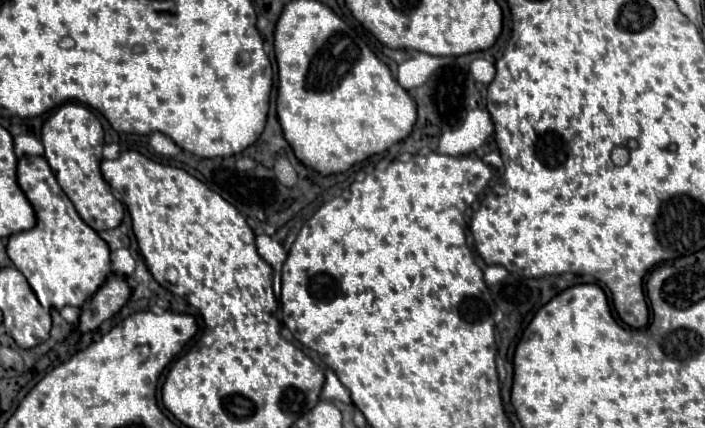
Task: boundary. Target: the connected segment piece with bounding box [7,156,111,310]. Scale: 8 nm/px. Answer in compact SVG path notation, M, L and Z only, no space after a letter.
M43 156L19 158L17 182L35 210L37 224L27 232L9 236L7 256L27 278L43 308L61 310L65 304L83 306L109 276L109 246L75 212Z

